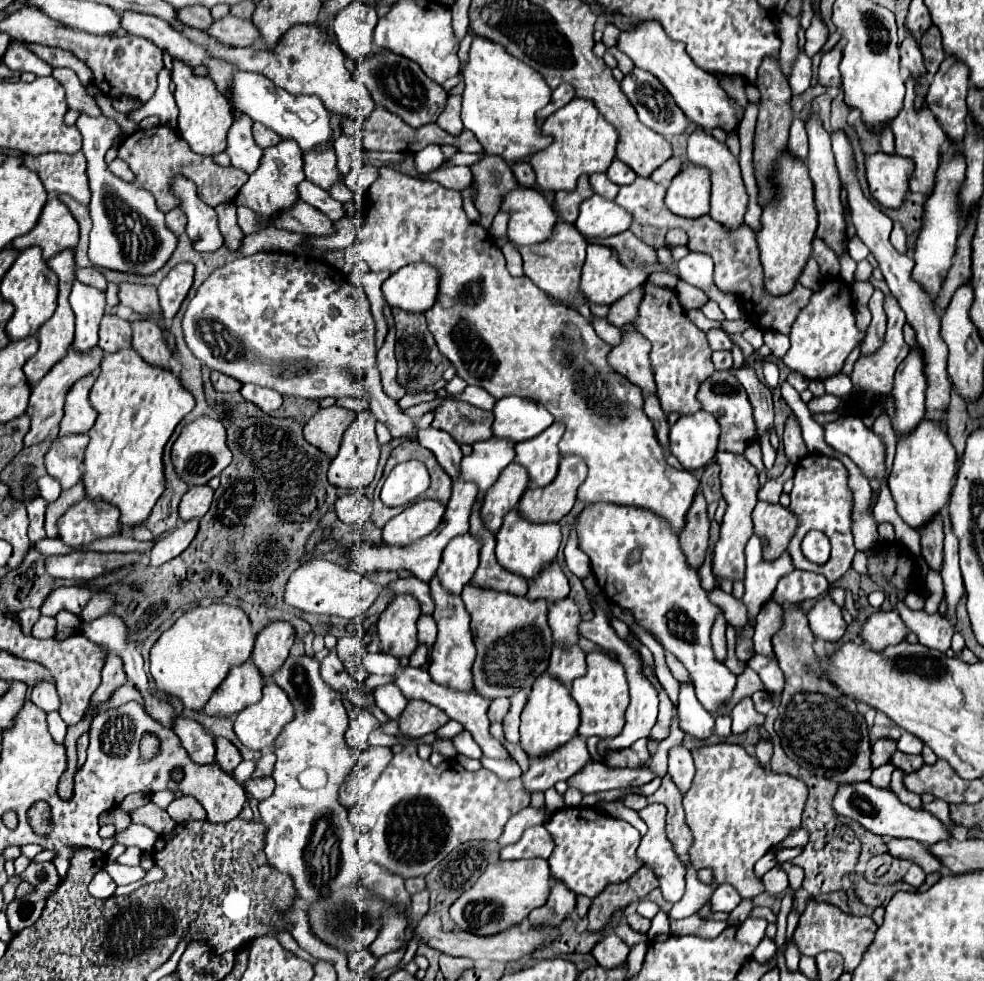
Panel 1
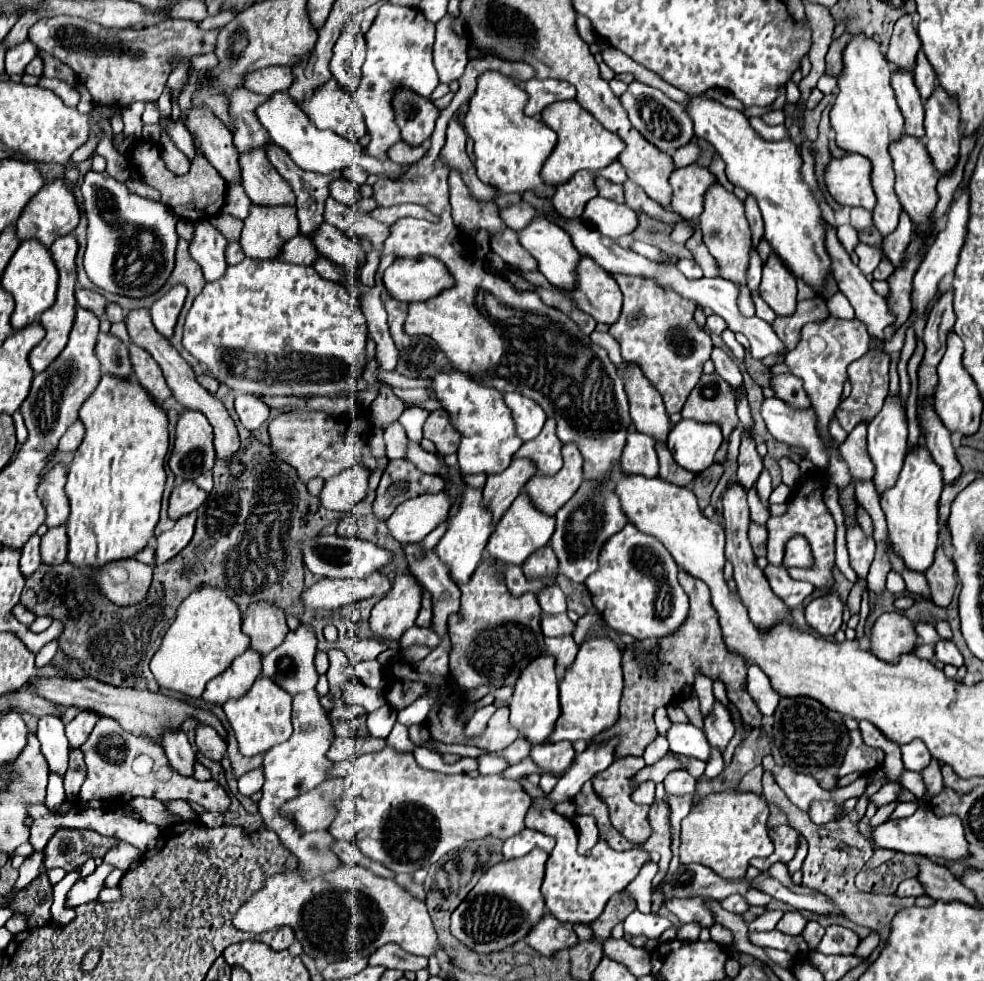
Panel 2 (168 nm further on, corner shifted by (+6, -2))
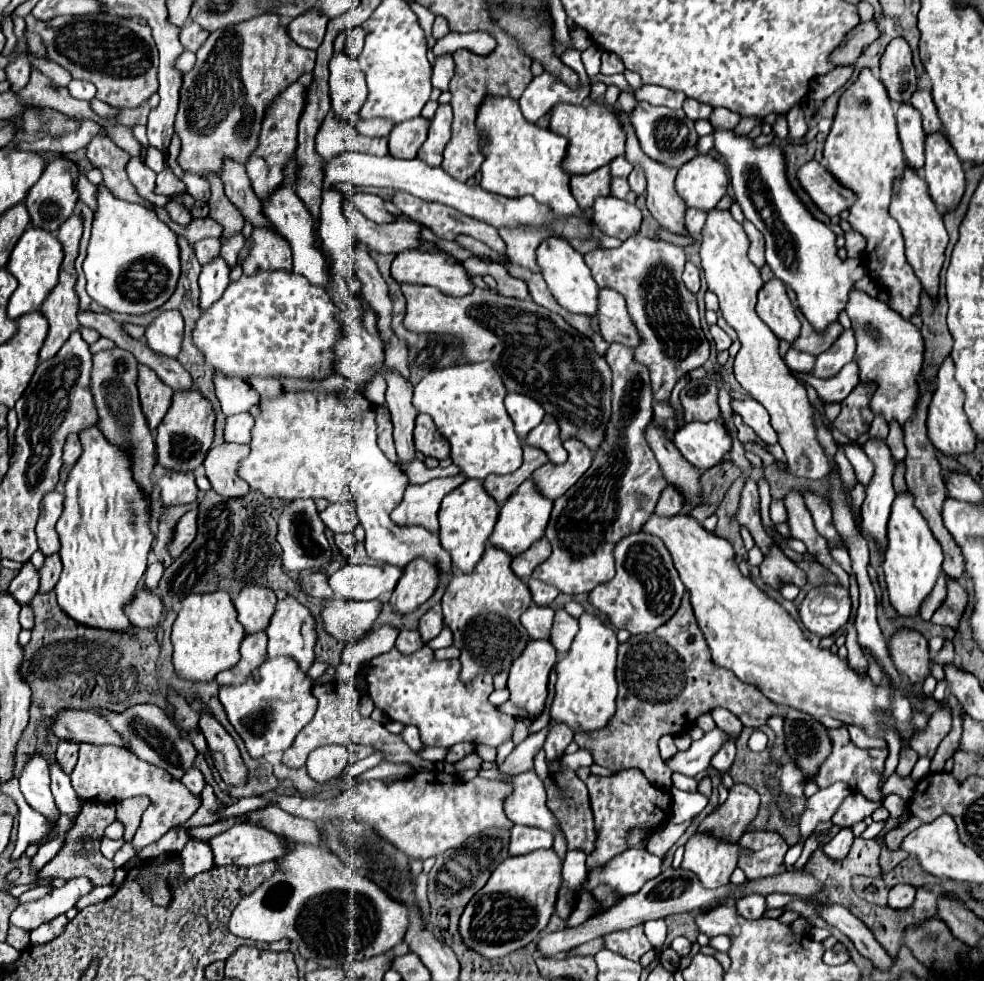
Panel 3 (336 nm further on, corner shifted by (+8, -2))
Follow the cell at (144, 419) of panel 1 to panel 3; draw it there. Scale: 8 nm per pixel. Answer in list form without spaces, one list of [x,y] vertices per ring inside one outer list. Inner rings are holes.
[[[97,426],[81,436],[83,454],[65,484],[65,508],[57,522],[63,574],[55,586],[59,608],[77,624],[129,632],[125,606],[135,598],[139,580],[147,570],[153,534],[149,530],[147,500],[131,478],[129,456],[109,444]]]

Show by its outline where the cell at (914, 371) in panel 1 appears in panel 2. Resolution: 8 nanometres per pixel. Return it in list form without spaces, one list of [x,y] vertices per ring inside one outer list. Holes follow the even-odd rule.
[[[899,394],[887,396],[881,412],[869,422],[867,446],[869,446],[871,460],[875,464],[873,482],[877,486],[877,492],[881,494],[887,486],[895,484],[895,478],[899,476],[899,470],[903,466],[903,458],[907,454],[907,416],[905,416],[905,406],[903,406],[903,400]]]

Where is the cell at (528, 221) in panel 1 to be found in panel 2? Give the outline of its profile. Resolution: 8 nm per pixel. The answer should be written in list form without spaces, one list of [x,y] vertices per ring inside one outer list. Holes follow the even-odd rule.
[[[537,216],[525,228],[521,228],[517,232],[517,236],[519,236],[519,244],[539,262],[539,272],[545,274],[545,278],[549,282],[553,282],[555,286],[559,286],[563,290],[573,288],[573,284],[575,284],[575,266],[579,262],[579,252],[575,250],[573,242],[571,242],[571,236],[565,230],[555,226],[545,216]]]

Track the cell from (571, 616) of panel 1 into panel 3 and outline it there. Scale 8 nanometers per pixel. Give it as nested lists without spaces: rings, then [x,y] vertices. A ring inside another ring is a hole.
[[[529,578],[527,584],[529,584],[529,590],[531,590],[533,602],[539,604],[539,606],[549,606],[557,598],[557,594],[559,594],[559,590],[555,586],[545,584],[541,580],[535,580],[535,578]]]

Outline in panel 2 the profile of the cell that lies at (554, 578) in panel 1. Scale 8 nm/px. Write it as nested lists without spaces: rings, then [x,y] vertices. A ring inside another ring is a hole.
[[[545,546],[541,550],[537,550],[533,554],[533,558],[529,558],[525,564],[523,564],[523,574],[531,580],[535,578],[551,578],[557,570],[557,558],[555,558],[555,552],[551,546]]]

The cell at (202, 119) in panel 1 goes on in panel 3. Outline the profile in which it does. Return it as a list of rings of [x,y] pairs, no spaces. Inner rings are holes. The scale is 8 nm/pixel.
[[[225,162],[223,172],[221,172],[221,180],[225,184],[227,198],[239,208],[243,218],[253,228],[273,228],[273,224],[263,214],[261,200],[257,198],[257,194],[251,188],[245,166],[241,166],[237,162]]]

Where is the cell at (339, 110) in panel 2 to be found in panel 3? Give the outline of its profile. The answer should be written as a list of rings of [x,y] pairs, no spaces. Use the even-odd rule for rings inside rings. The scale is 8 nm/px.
[[[333,114],[325,118],[317,134],[317,152],[325,162],[333,160],[343,152],[365,152],[373,156],[387,156],[387,138],[361,136],[351,124],[337,122]]]

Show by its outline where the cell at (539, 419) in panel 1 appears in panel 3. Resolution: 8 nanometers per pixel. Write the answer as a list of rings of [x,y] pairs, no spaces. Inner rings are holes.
[[[507,394],[505,396],[505,408],[515,424],[515,432],[521,440],[527,438],[527,434],[543,420],[545,410],[539,402],[535,402],[531,396],[525,394]]]

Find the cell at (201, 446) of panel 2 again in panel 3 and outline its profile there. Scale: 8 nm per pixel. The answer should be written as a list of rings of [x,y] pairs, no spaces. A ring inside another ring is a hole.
[[[179,390],[173,394],[173,404],[157,428],[157,458],[163,468],[191,472],[203,464],[213,442],[215,412],[211,402],[199,390]]]

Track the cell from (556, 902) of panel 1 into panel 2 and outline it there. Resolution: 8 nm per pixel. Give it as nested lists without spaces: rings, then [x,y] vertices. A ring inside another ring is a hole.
[[[545,912],[543,918],[529,930],[525,942],[543,956],[551,956],[563,948],[569,948],[577,942],[571,922],[561,922],[553,914]]]

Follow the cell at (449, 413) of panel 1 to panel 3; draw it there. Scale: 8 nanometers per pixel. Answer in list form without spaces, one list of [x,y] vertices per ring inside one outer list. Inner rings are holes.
[[[427,414],[417,416],[415,430],[413,430],[413,440],[415,440],[415,448],[423,456],[431,456],[431,458],[437,458],[437,460],[449,458],[449,442],[437,430],[431,416],[427,416]]]

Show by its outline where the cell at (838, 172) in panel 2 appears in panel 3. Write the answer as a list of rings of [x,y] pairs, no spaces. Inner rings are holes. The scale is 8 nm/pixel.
[[[815,160],[803,164],[797,170],[797,180],[809,194],[811,202],[827,216],[837,216],[853,202],[853,194],[849,194],[849,190],[845,190],[843,186],[837,186],[837,182],[829,178],[827,170]]]

